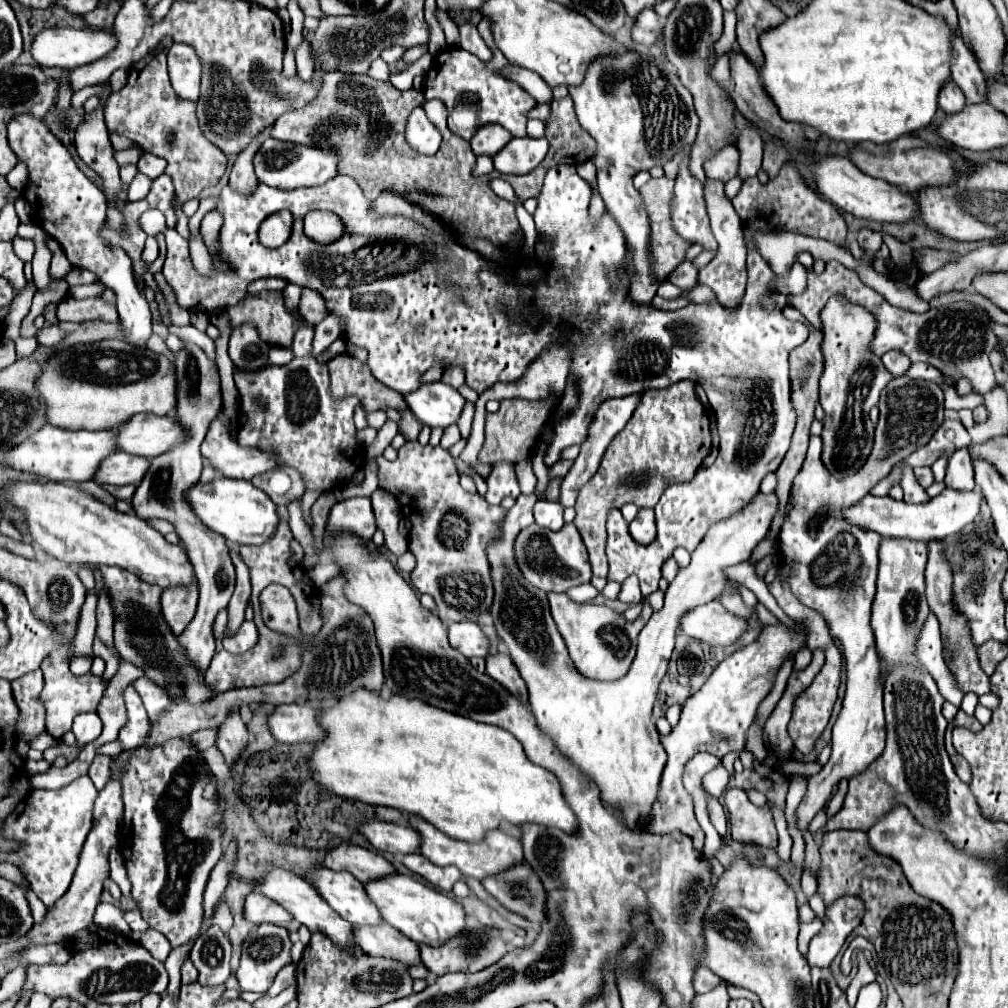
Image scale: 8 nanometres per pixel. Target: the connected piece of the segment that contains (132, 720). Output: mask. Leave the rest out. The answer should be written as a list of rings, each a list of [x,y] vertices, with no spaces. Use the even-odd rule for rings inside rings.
[[[128,686],[124,690],[124,702],[126,702],[126,708],[128,708],[128,724],[120,730],[118,738],[124,742],[126,750],[134,750],[138,746],[144,746],[144,742],[150,736],[152,724],[146,716],[144,704],[142,704],[140,696],[136,694],[134,686]]]

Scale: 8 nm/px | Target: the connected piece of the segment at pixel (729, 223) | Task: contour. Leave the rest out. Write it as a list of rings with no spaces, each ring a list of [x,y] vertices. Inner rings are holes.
[[[706,178],[704,200],[714,238],[718,242],[718,254],[706,268],[699,271],[698,282],[710,286],[716,292],[722,306],[736,306],[736,302],[740,302],[740,294],[744,294],[746,288],[746,244],[742,236],[742,220],[736,214],[730,198],[726,198],[724,194],[724,182]]]

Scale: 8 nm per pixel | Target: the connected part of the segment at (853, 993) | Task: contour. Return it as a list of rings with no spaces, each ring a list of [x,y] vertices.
[[[860,960],[858,962],[858,974],[854,976],[852,984],[848,986],[846,994],[848,994],[848,1004],[854,1006],[856,1004],[856,996],[858,996],[858,990],[864,986],[864,984],[872,983],[876,980],[876,974],[871,969],[869,964],[866,964],[866,960]]]

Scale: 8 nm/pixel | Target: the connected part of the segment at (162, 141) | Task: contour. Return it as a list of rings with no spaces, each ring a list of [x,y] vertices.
[[[164,38],[158,44],[158,48],[154,48],[148,56],[144,56],[138,64],[134,64],[130,68],[126,86],[120,92],[110,94],[104,114],[106,114],[106,126],[108,126],[110,132],[118,132],[118,134],[130,138],[132,142],[142,146],[144,152],[150,152],[150,154],[166,158],[166,162],[168,162],[166,174],[172,178],[174,190],[176,190],[176,194],[180,198],[180,204],[182,204],[182,202],[186,202],[190,198],[196,198],[204,188],[216,186],[218,180],[226,172],[228,158],[224,156],[224,152],[220,148],[212,146],[212,142],[208,142],[204,138],[204,134],[200,134],[200,128],[198,128],[198,122],[196,122],[196,104],[180,100],[178,94],[172,90],[168,70],[166,70],[166,52],[168,52],[170,46],[172,46],[172,40]]]

